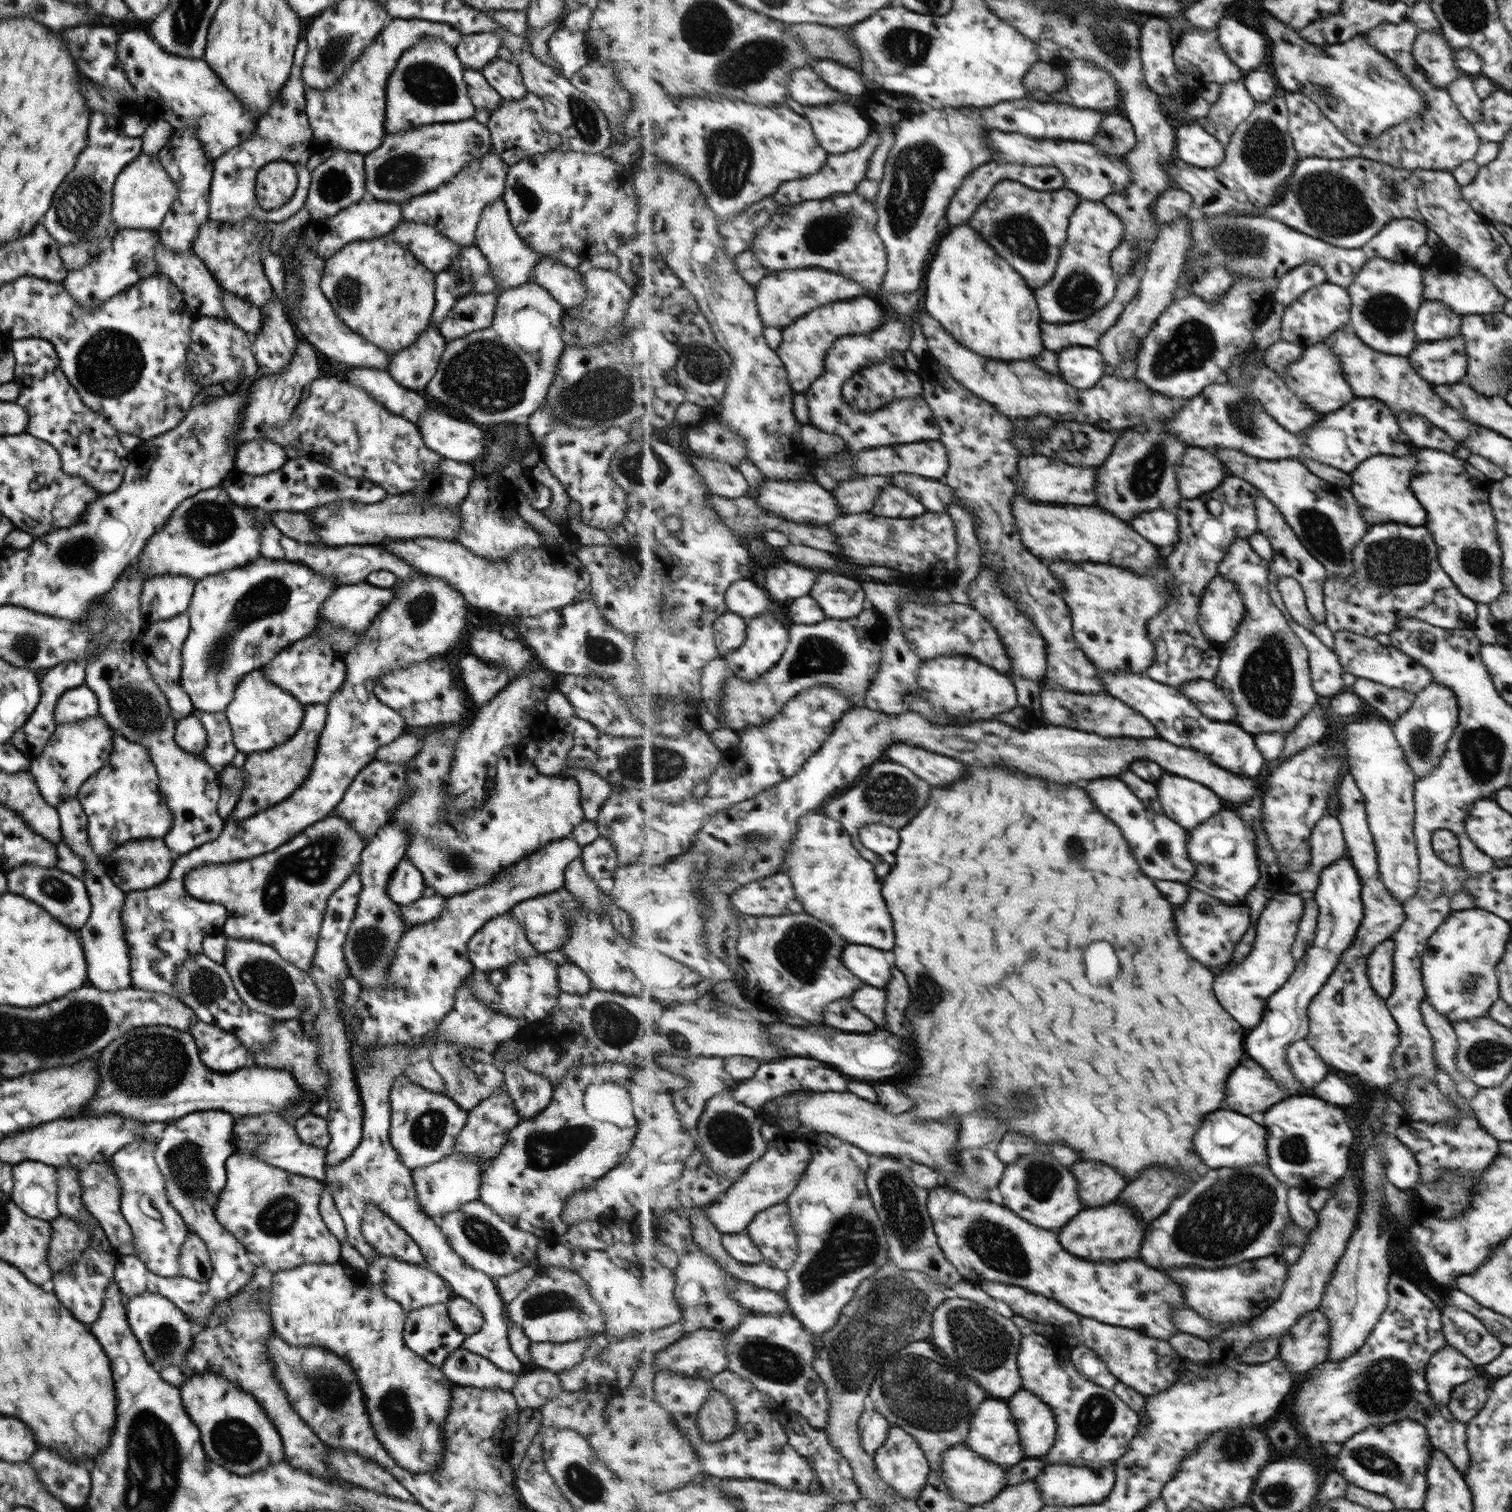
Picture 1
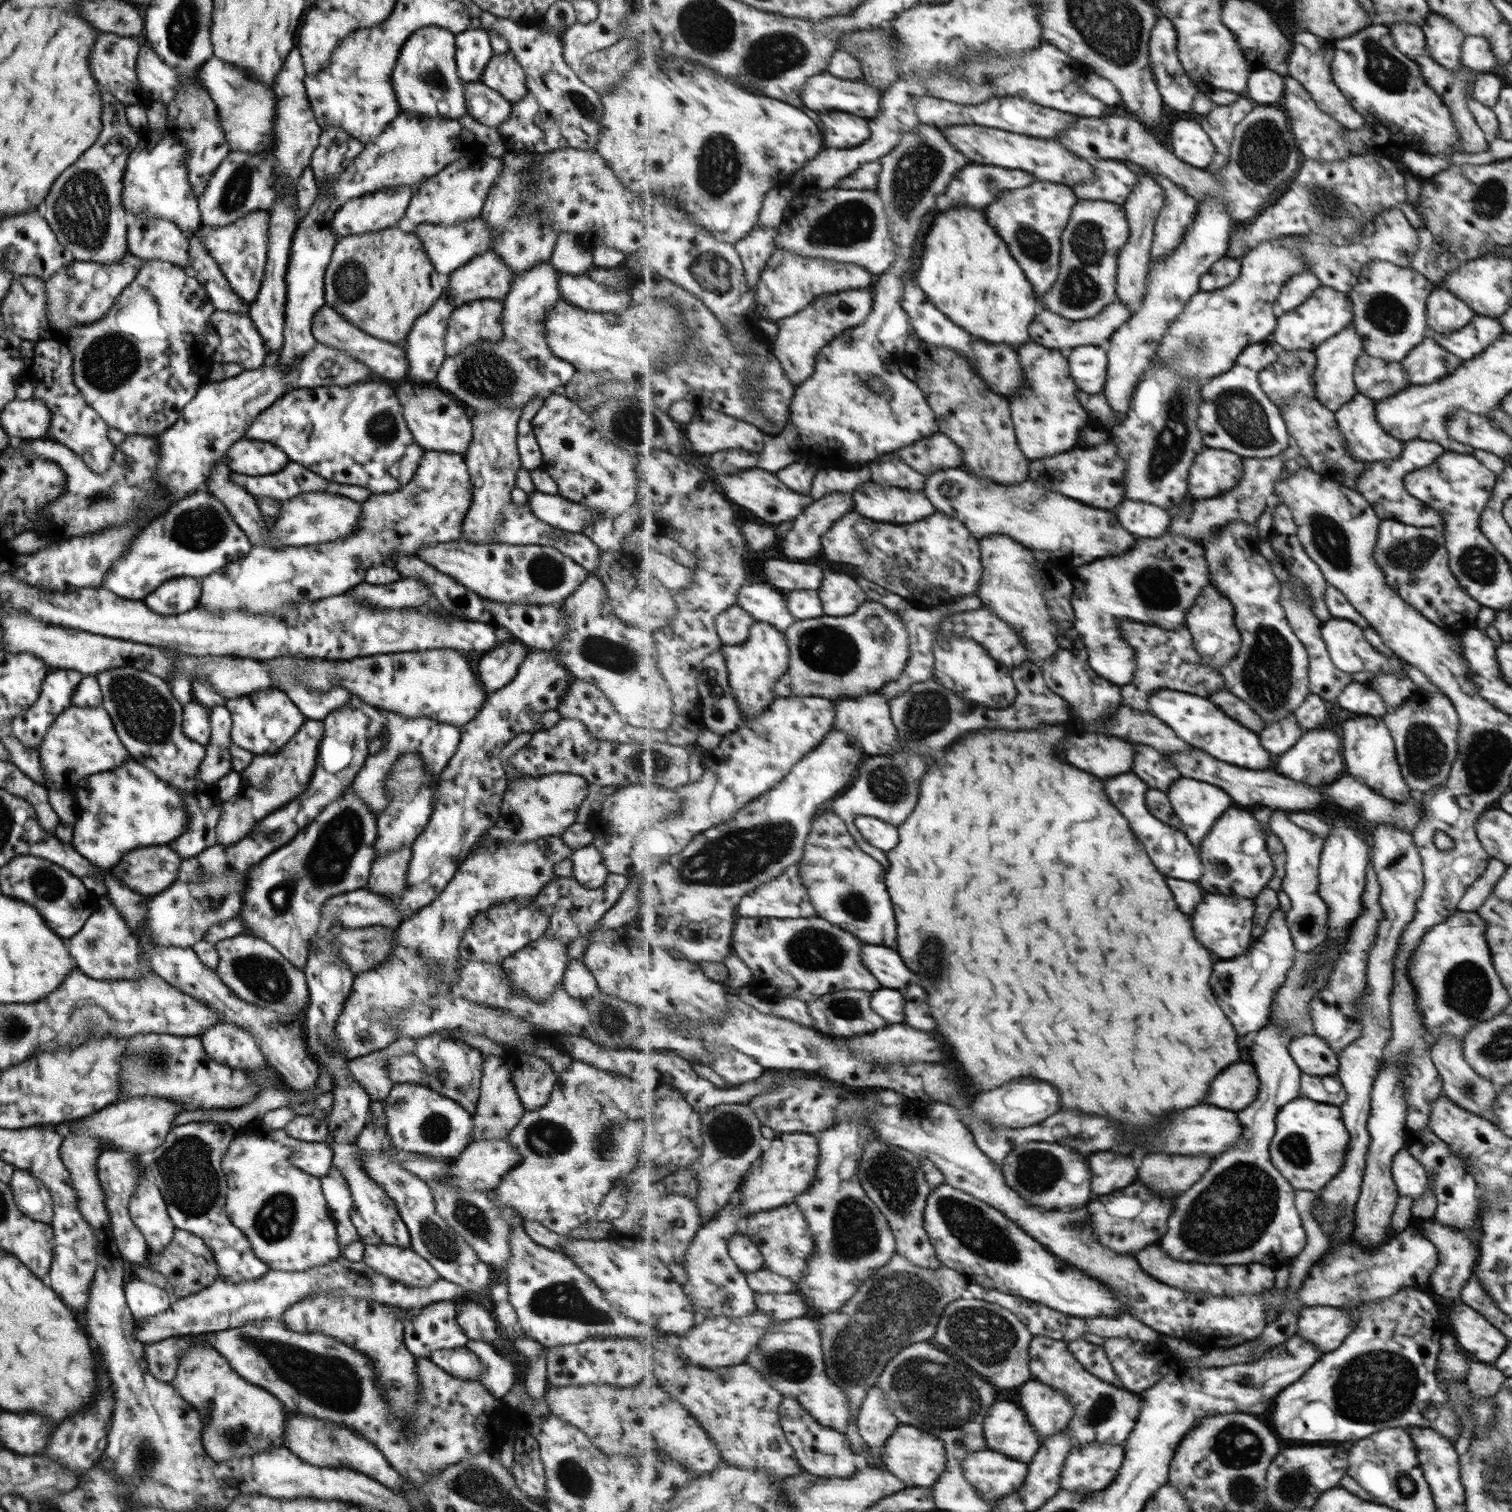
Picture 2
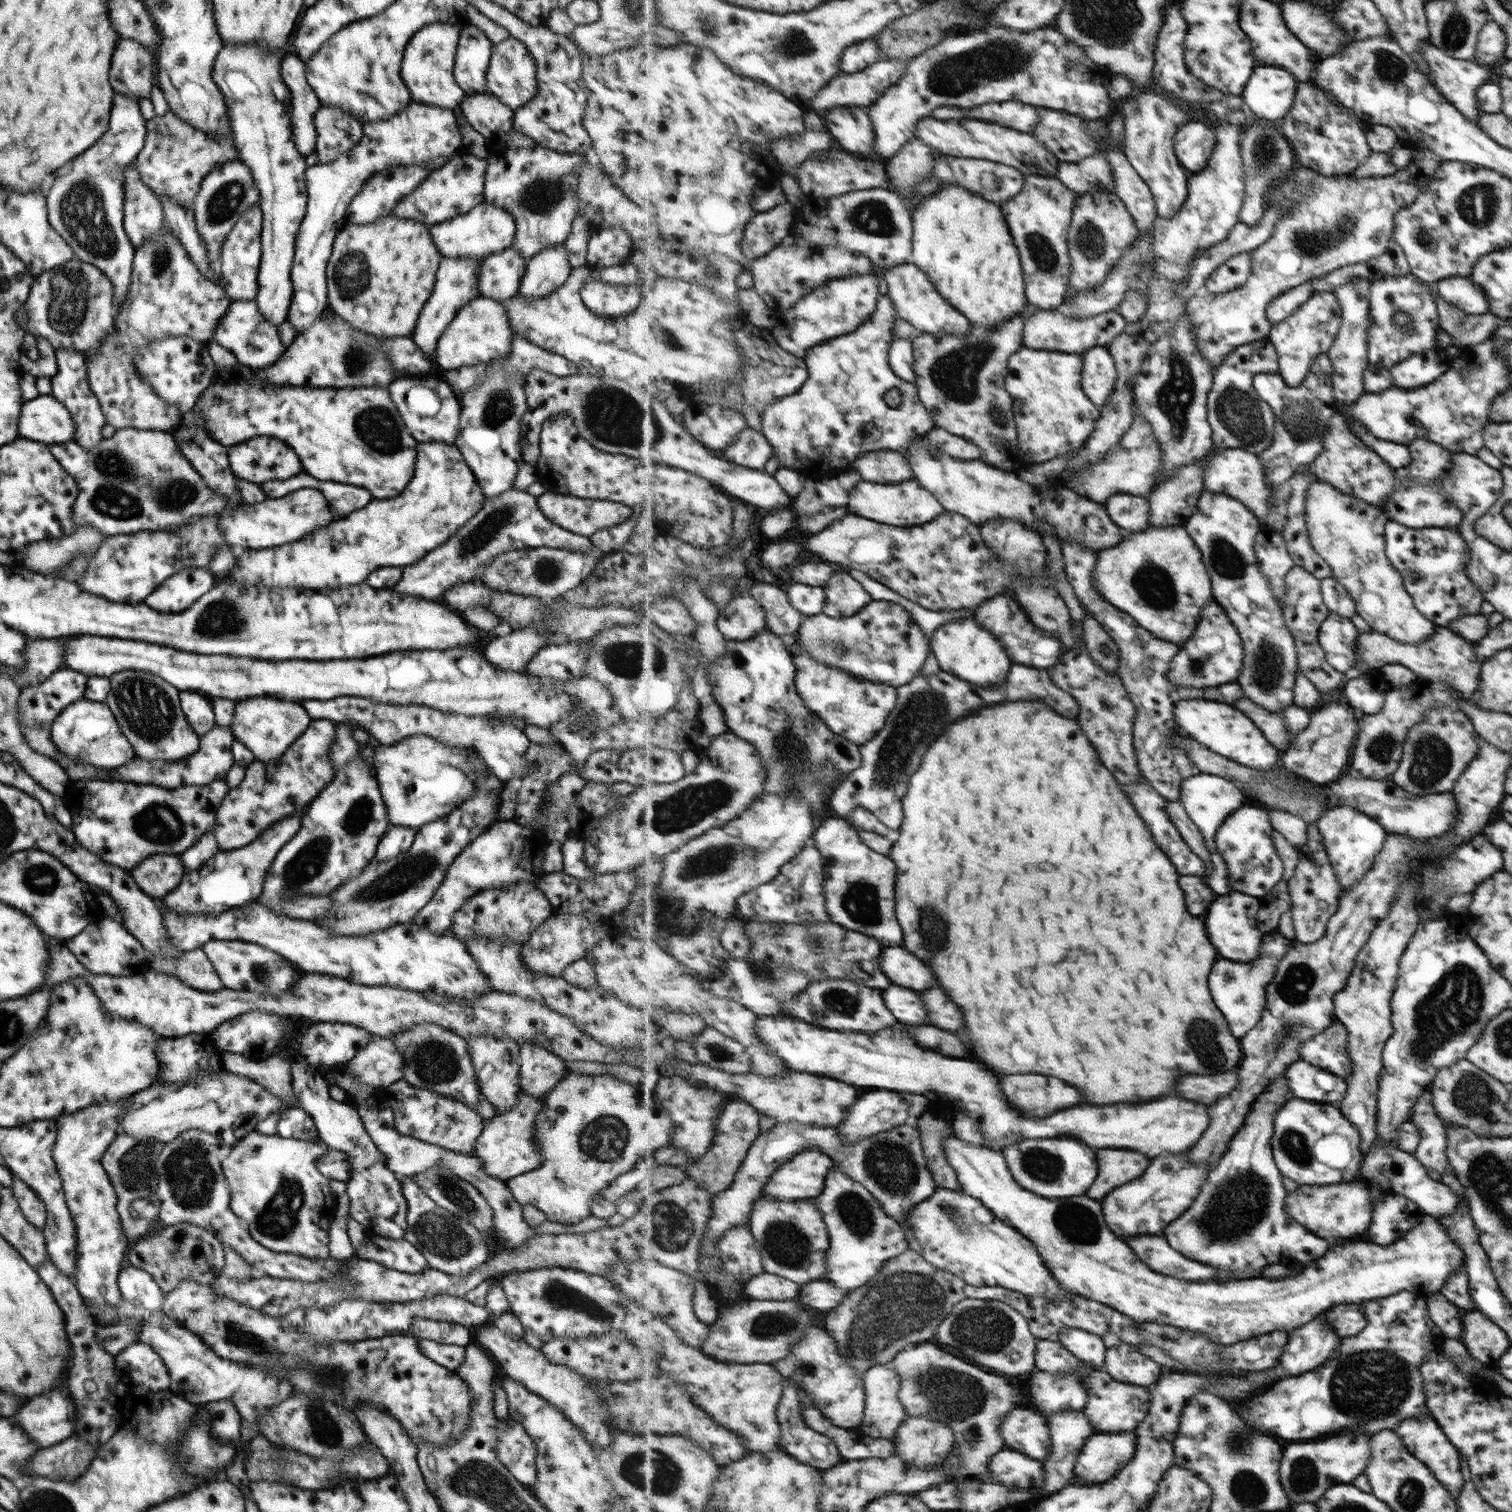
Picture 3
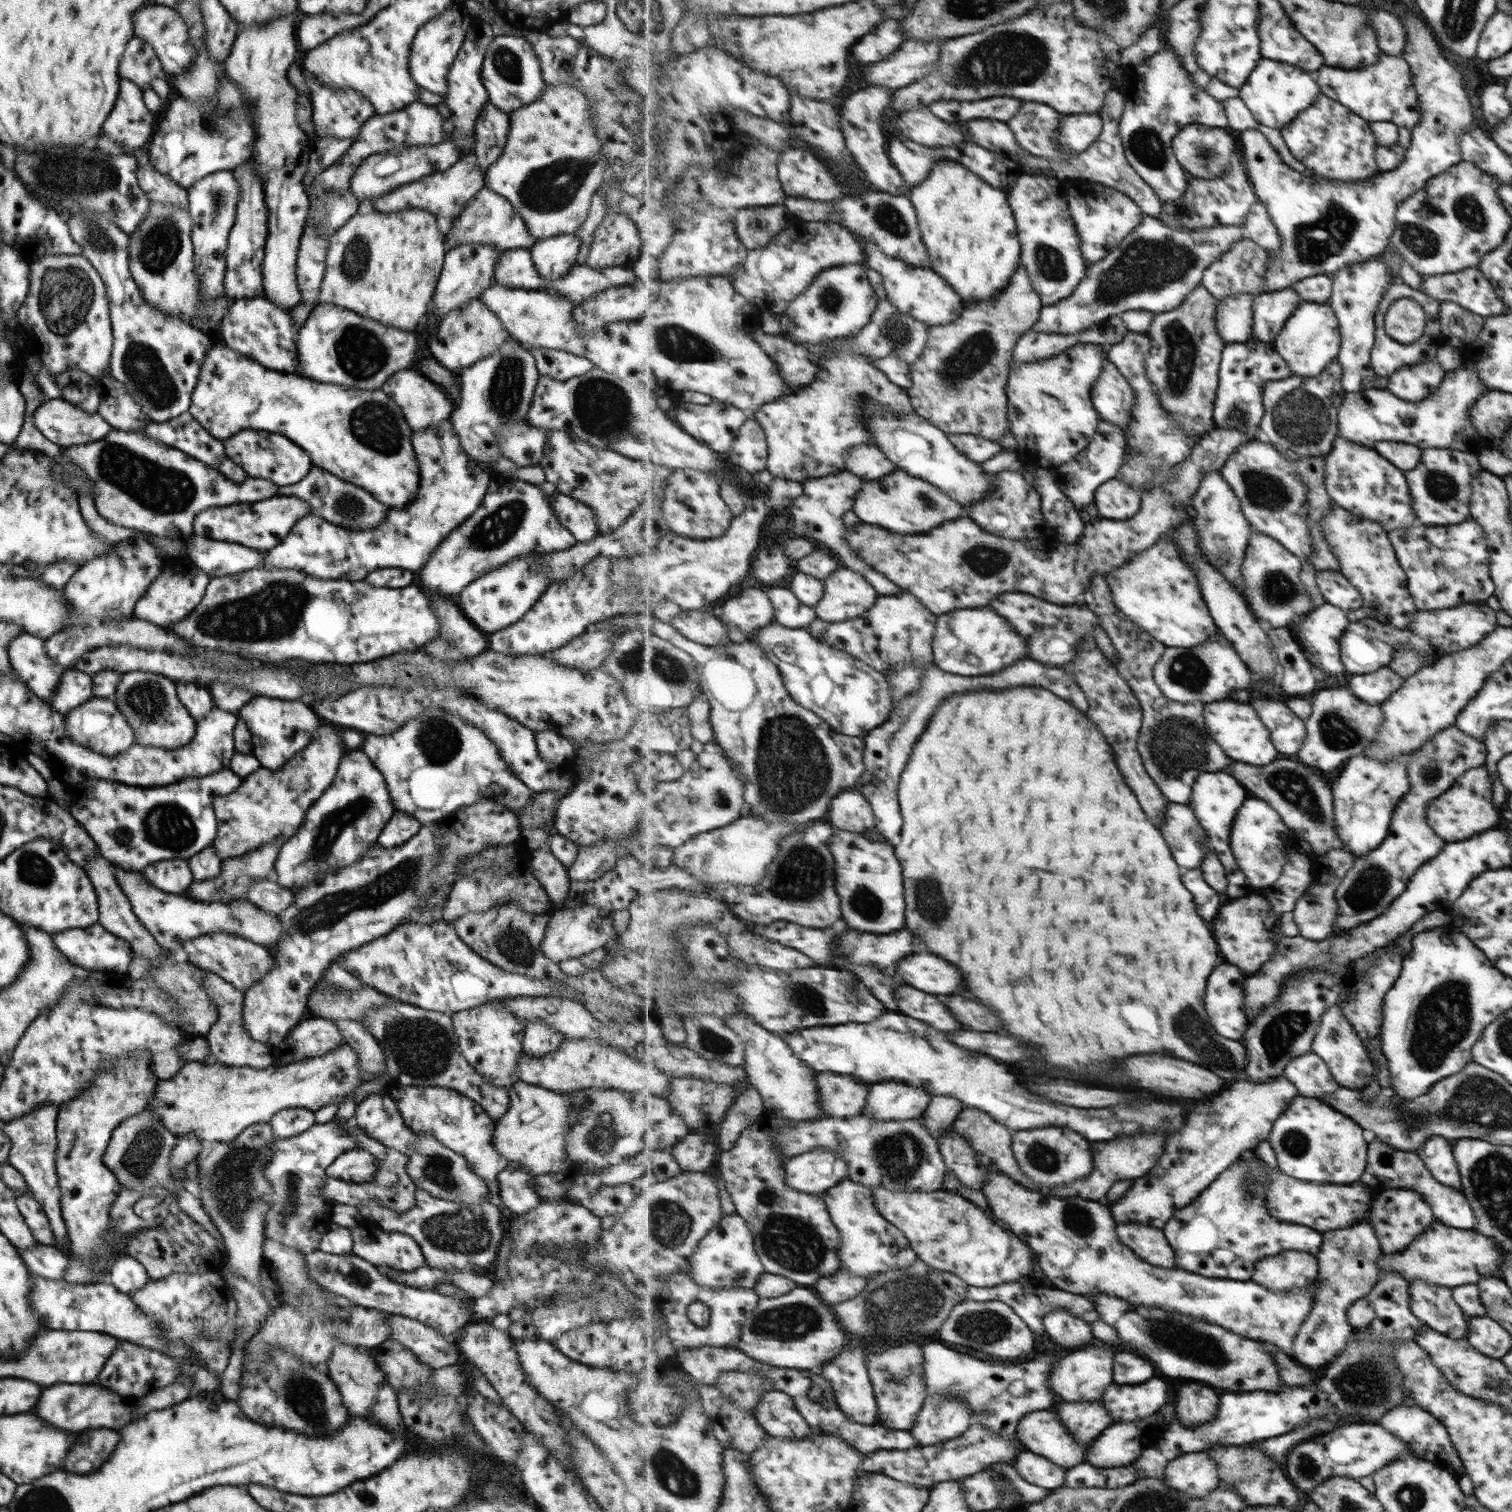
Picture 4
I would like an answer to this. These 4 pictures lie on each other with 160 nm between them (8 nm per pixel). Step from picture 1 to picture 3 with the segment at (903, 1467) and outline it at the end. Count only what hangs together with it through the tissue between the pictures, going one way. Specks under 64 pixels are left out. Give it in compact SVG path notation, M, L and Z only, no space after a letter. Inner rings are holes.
M911 1416L899 1427L895 1454L919 1468L935 1468L950 1458L955 1439L948 1424L928 1416Z

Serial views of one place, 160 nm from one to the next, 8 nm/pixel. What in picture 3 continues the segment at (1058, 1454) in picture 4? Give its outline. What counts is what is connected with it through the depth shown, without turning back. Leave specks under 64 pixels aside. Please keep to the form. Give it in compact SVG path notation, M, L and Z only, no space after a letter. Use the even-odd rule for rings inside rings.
M1017 1407L1003 1419L1002 1437L1006 1448L1022 1452L1035 1460L1044 1461L1053 1448L1047 1418L1034 1407Z

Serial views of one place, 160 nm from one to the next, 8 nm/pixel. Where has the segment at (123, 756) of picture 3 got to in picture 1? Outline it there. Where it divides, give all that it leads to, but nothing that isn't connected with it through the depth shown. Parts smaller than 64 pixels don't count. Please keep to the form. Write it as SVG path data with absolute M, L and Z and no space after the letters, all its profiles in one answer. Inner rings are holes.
M101 716L57 724L43 751L30 761L27 772L34 780L42 799L49 806L58 806L77 794L78 788L105 763L113 748L113 730Z

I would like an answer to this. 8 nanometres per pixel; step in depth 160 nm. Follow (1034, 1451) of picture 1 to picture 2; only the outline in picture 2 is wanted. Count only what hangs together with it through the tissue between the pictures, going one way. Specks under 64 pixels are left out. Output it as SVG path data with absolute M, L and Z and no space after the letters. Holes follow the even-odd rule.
M1030 1380L1019 1388L1019 1405L1026 1412L1042 1443L1068 1428L1075 1412L1068 1396L1040 1380Z

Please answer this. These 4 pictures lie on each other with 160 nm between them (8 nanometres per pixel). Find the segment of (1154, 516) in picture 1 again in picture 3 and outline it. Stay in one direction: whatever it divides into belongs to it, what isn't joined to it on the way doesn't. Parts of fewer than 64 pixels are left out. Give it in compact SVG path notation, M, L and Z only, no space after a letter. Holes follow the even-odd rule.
M1116 494L1106 504L1113 520L1126 532L1140 533L1150 528L1150 502L1147 496Z

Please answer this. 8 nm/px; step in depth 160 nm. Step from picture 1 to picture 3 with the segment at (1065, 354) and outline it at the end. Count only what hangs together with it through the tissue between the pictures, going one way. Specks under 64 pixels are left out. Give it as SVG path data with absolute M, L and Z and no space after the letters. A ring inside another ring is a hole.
M1108 346L1093 347L1082 353L1082 387L1099 408L1107 406L1116 391L1118 368Z

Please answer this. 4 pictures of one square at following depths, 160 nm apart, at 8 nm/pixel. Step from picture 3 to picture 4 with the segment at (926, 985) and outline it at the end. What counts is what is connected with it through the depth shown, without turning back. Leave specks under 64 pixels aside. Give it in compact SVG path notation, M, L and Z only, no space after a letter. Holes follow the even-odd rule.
M912 954L898 962L896 976L905 984L923 992L941 994L965 994L959 968L947 960L931 954Z

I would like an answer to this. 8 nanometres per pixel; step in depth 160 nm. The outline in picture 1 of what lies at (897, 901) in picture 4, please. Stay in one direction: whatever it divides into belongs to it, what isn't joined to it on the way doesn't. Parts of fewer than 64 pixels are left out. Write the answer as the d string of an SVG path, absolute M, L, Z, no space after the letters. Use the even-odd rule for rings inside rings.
M809 811L798 822L798 834L790 855L782 864L781 873L787 873L794 884L795 893L802 901L805 912L831 925L851 944L869 944L875 948L891 950L895 946L893 916L887 910L883 897L883 878L875 874L875 866L855 848L851 833L839 822L822 811Z

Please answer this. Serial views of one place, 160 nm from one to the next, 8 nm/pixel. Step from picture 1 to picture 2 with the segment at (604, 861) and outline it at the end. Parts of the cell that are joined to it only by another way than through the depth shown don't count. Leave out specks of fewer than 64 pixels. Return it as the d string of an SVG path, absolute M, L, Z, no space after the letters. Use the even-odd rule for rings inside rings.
M592 844L572 849L569 859L572 862L572 877L583 888L594 889L605 882L609 872L601 853Z

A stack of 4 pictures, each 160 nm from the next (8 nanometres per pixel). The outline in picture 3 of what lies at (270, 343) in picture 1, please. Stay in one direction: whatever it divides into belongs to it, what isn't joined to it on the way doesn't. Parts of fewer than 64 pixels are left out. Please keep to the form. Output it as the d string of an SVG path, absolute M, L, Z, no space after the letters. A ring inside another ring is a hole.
M250 42L222 45L211 67L211 80L225 103L238 161L249 170L257 188L257 205L262 214L261 254L256 278L258 291L253 301L259 314L273 326L281 324L288 313L294 238L306 209L305 158L293 143L288 90L280 77L280 60L289 53L287 50L288 47L267 50Z

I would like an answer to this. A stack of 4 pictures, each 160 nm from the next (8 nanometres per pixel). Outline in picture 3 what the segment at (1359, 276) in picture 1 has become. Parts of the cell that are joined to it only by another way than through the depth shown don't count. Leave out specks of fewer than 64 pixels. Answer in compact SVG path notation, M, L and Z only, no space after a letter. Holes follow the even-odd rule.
M1410 273L1405 276L1383 276L1375 275L1373 280L1370 280L1371 291L1371 324L1366 328L1366 344L1371 344L1371 362L1369 364L1376 364L1390 369L1406 359L1409 355L1415 353L1425 352L1427 349L1433 348L1434 336L1438 330L1438 311L1437 304L1435 304L1434 297L1431 296L1428 288L1417 277L1412 276ZM1397 312L1406 312L1412 320L1411 332L1404 332L1395 324L1395 314Z

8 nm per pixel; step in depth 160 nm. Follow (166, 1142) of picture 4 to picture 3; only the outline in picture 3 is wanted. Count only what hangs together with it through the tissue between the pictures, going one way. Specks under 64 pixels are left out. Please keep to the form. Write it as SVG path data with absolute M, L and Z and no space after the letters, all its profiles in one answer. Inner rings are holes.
M117 1131L112 1143L107 1151L101 1156L100 1164L106 1172L107 1178L116 1194L116 1211L123 1227L123 1235L129 1242L137 1241L139 1238L150 1232L149 1226L129 1216L129 1204L137 1198L149 1198L157 1190L157 1177L155 1160L159 1158L165 1143L155 1142L154 1140L136 1140L132 1136L127 1136L121 1131Z

